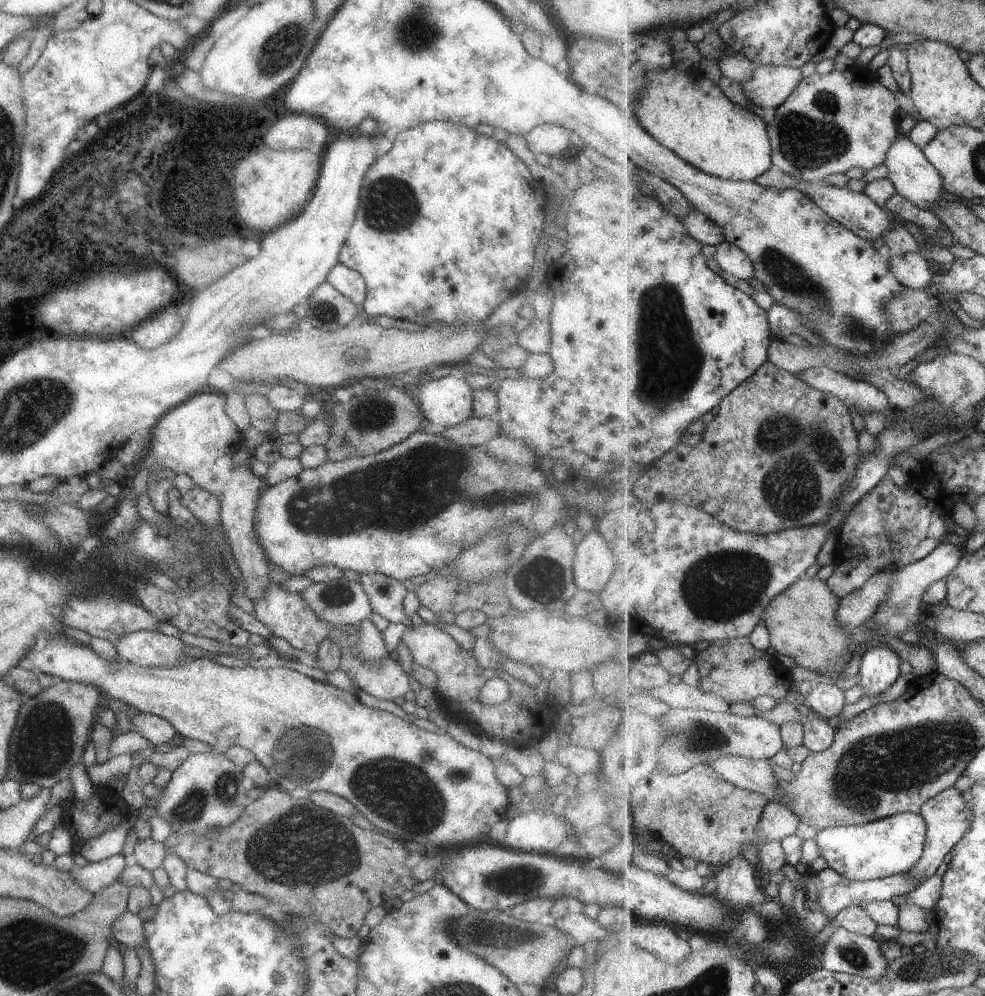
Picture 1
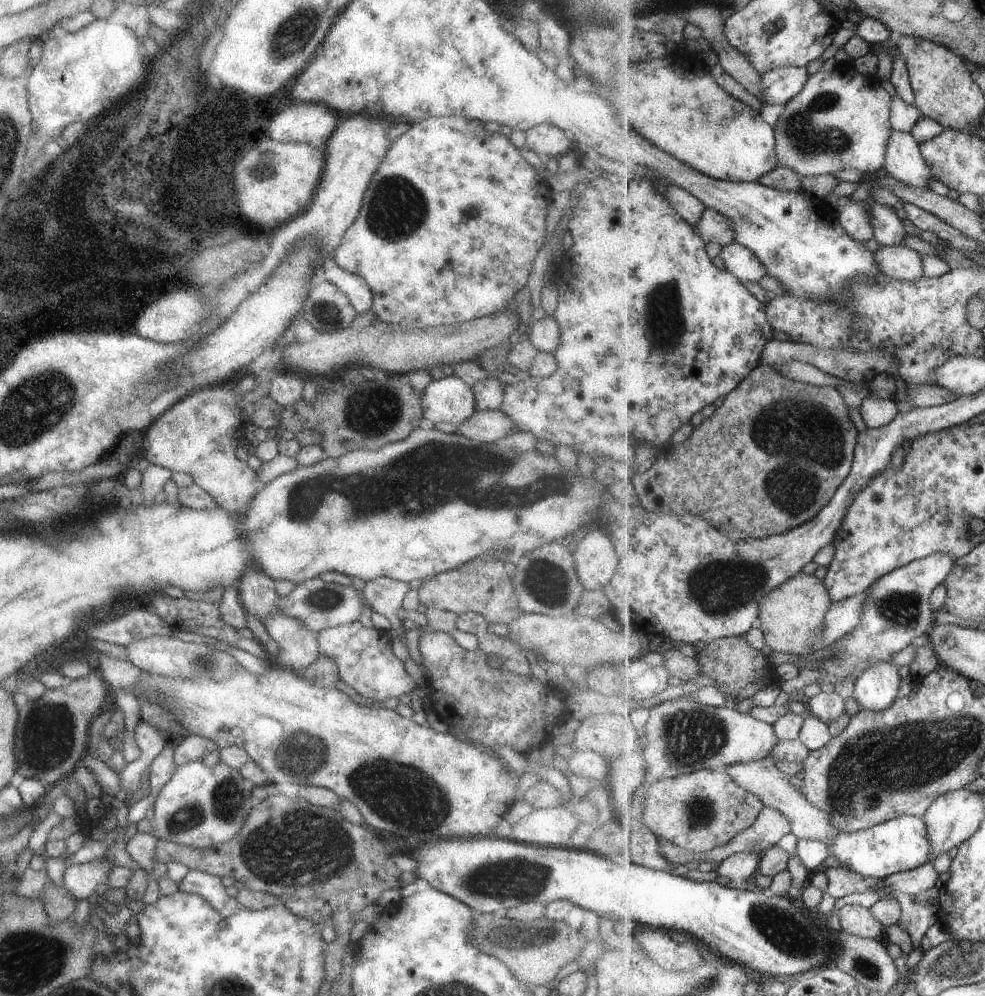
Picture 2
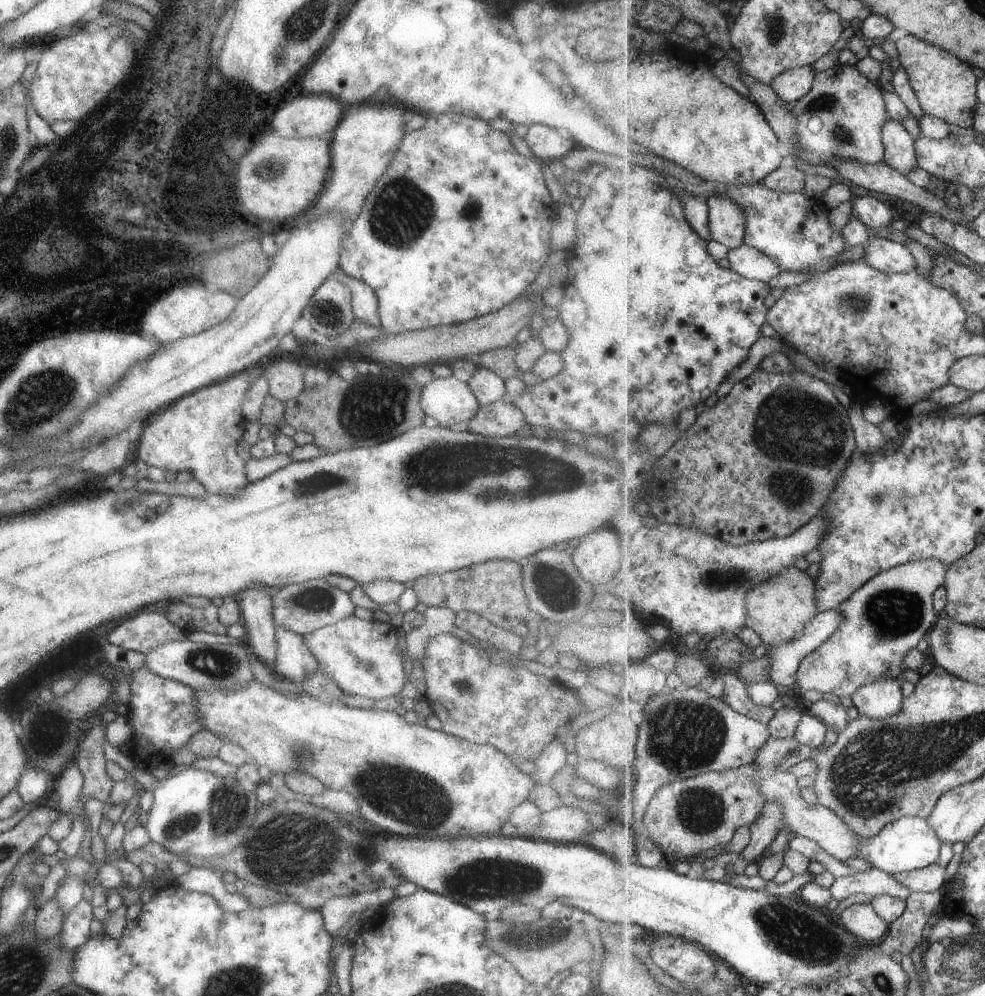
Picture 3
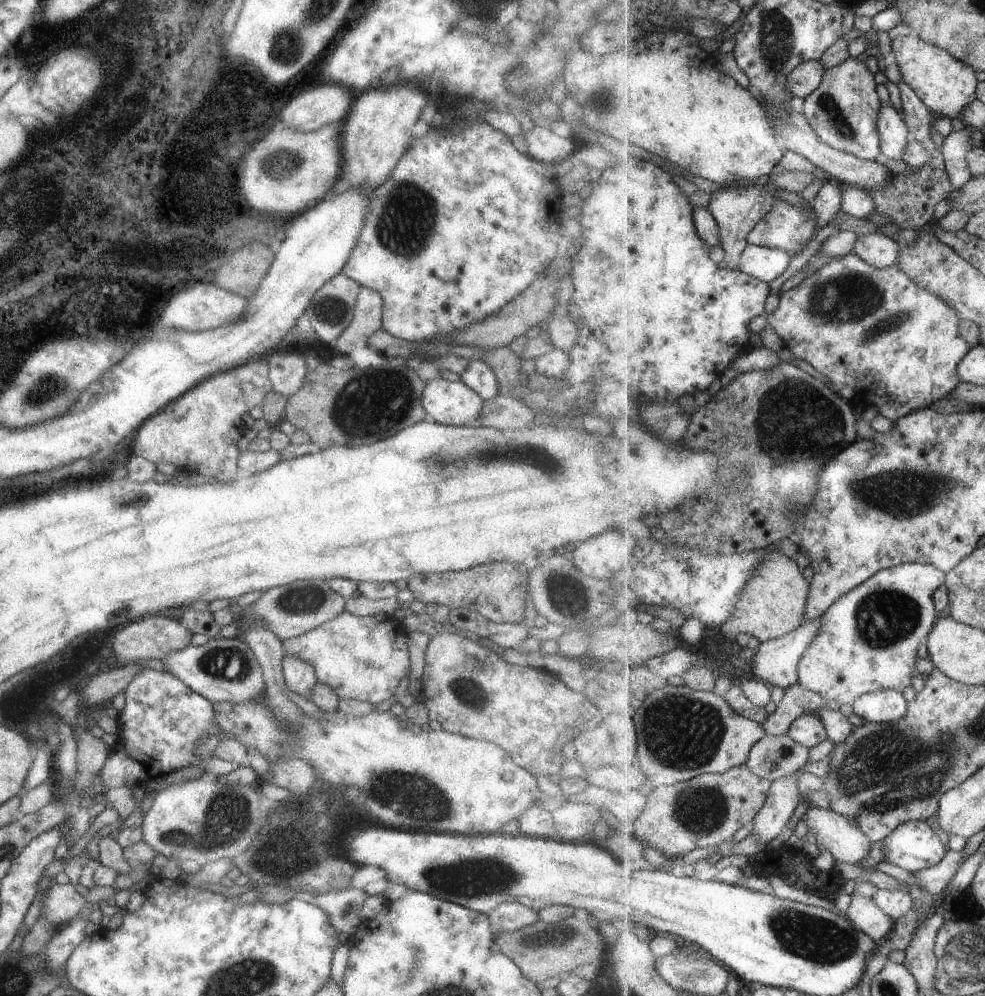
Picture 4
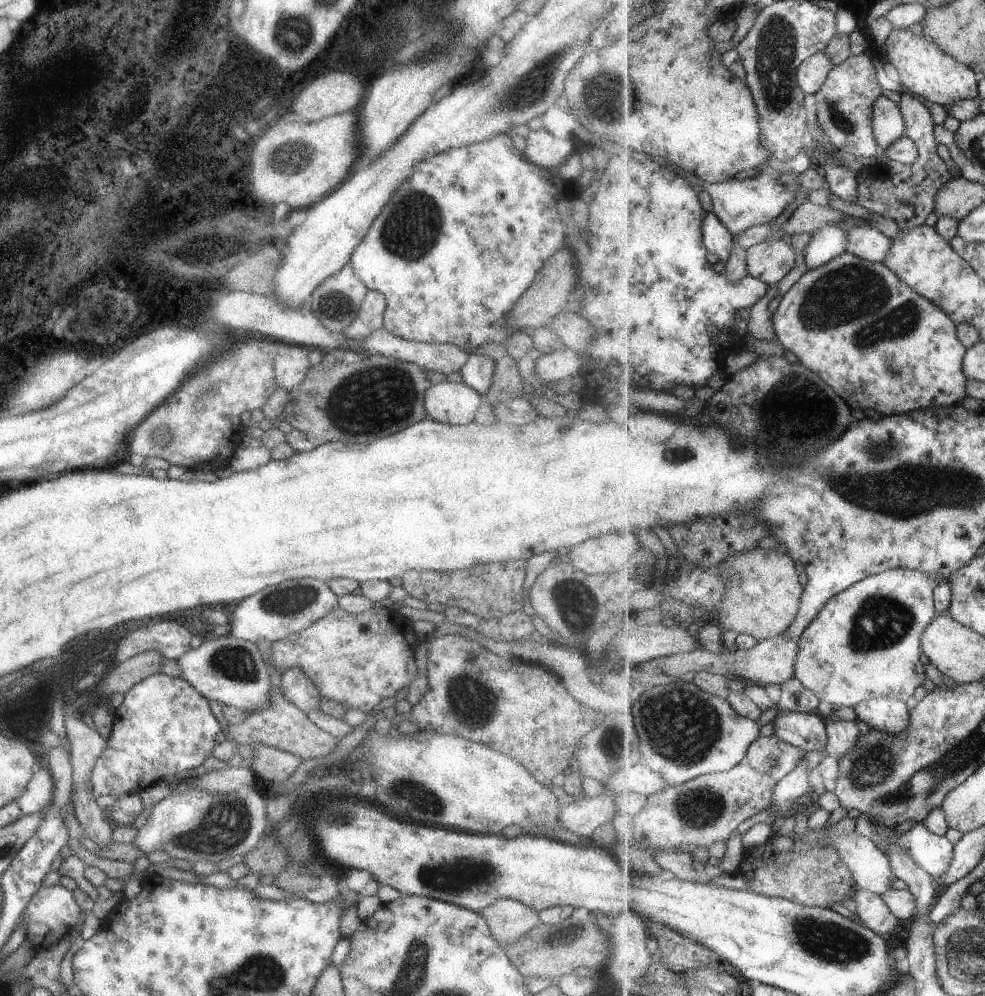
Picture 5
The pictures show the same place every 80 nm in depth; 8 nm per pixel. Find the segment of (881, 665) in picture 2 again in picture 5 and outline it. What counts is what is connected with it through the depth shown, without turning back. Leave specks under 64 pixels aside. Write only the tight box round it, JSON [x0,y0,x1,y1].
[855,697,911,736]

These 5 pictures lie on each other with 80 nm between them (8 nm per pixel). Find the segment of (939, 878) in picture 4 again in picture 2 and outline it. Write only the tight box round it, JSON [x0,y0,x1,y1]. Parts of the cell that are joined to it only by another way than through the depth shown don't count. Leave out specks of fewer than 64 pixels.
[879,863,940,897]

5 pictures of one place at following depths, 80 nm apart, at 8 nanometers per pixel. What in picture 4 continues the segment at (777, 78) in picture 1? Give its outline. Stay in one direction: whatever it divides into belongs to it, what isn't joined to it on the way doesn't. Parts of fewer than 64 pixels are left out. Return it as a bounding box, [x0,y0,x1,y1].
[785,60,825,102]

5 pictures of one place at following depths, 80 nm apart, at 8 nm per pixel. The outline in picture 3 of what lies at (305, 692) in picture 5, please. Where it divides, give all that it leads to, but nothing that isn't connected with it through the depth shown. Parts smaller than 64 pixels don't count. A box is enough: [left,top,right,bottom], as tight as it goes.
[274,628,318,685]

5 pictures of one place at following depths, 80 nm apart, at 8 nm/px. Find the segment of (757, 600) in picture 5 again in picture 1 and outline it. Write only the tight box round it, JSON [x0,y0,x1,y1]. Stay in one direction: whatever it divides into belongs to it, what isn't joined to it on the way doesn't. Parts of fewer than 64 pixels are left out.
[762,576,856,680]

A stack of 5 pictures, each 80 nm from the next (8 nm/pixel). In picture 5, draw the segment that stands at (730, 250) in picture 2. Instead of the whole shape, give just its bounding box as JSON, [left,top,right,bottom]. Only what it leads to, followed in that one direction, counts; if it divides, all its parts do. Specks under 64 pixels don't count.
[747,239,795,285]

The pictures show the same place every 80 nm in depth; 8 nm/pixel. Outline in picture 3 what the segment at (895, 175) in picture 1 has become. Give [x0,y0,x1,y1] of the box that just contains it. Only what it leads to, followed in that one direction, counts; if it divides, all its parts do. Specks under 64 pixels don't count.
[883,119,918,174]

